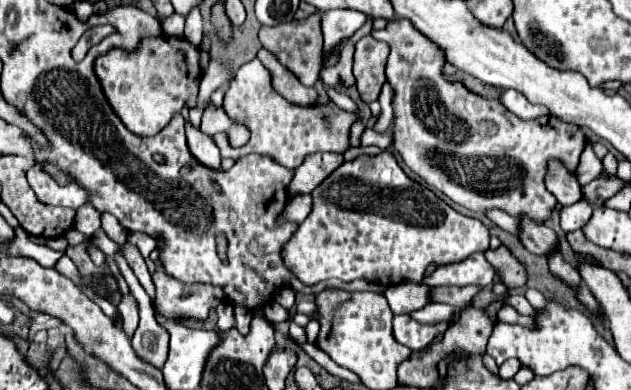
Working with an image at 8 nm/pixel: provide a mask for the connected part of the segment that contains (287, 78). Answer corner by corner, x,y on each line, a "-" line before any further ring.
261,50
259,54
257,54
257,58
261,60
261,64
265,66
265,68
269,68
271,70
271,84
273,84
273,88
285,98
285,100
289,100
289,102
295,102
295,104
299,104
299,106
309,106
309,104
313,104
315,102
315,98
317,98
317,92
315,92
315,88
305,88
299,80
297,80
297,76
289,70
289,68
285,68
283,64
279,64
279,60
269,52
269,50

